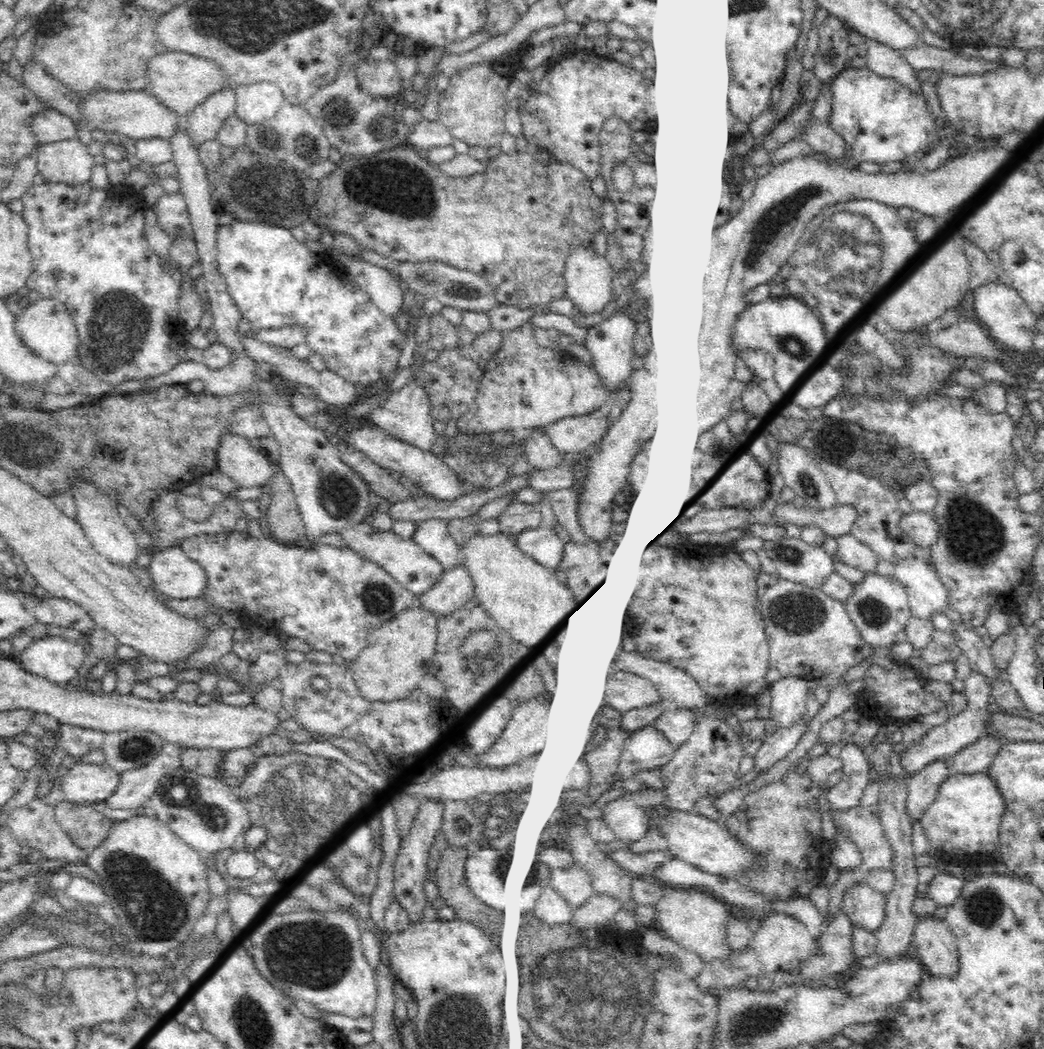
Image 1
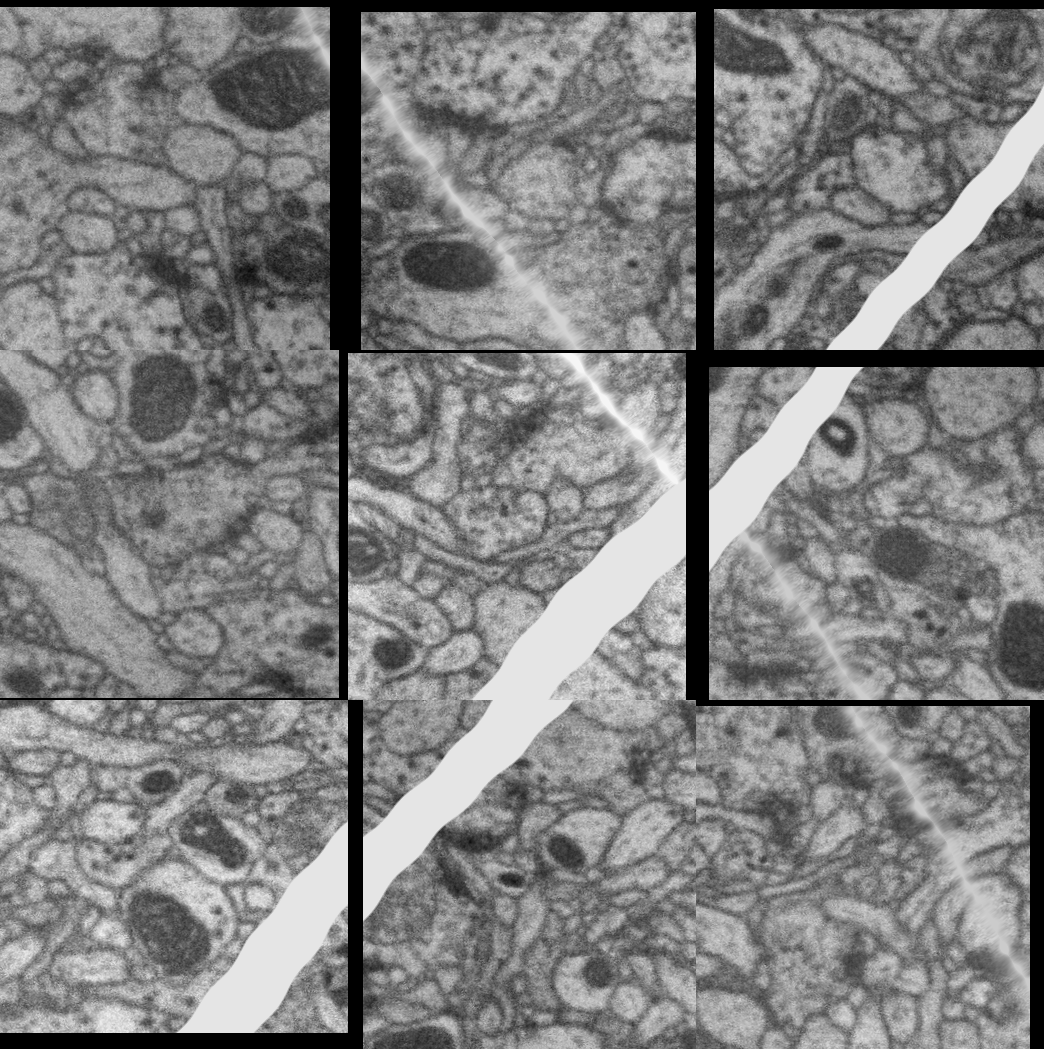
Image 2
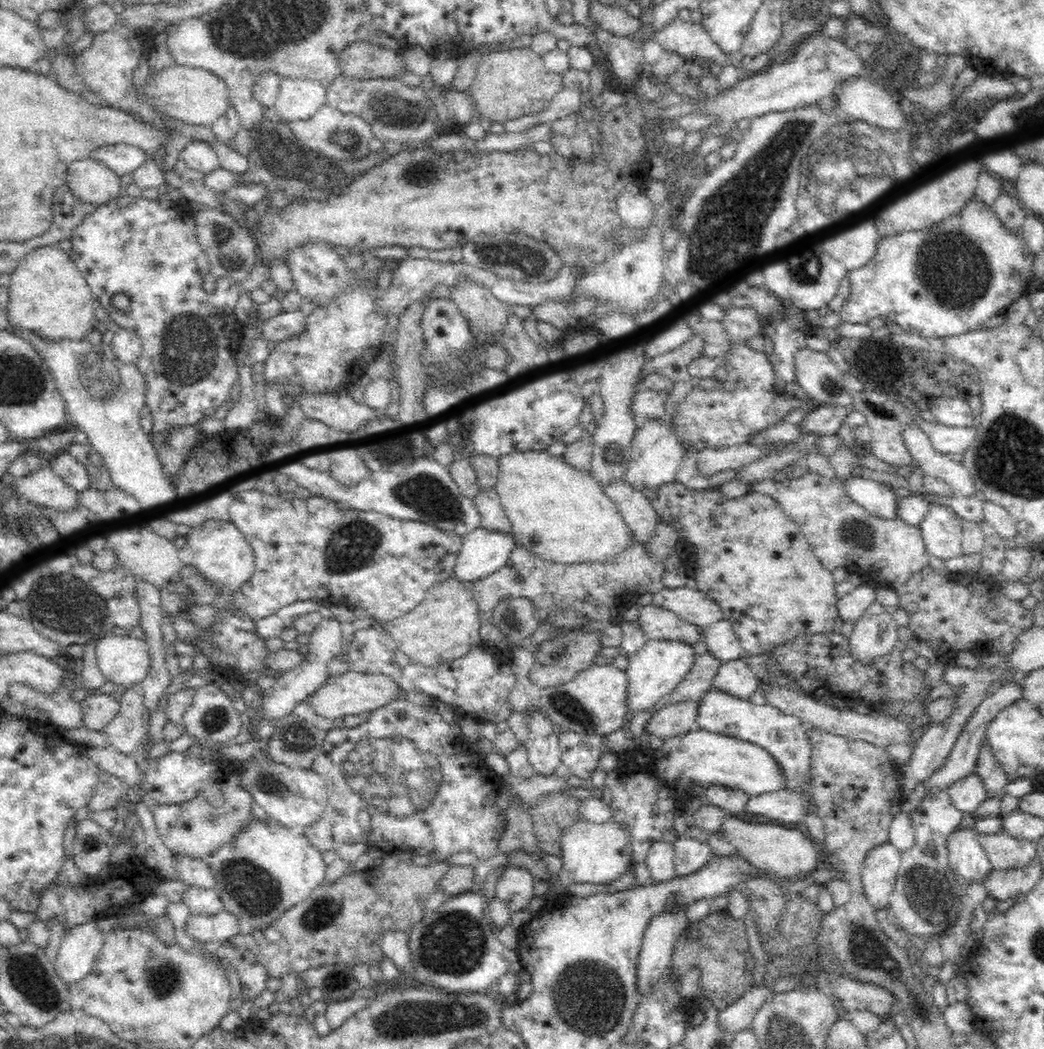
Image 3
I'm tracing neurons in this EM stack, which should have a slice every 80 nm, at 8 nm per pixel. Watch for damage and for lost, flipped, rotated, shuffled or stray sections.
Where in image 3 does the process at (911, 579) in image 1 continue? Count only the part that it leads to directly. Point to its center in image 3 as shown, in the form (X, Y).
(933, 464)

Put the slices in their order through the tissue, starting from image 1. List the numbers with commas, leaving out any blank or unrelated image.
1, 2, 3

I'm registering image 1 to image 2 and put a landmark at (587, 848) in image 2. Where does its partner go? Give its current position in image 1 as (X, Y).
(482, 734)

